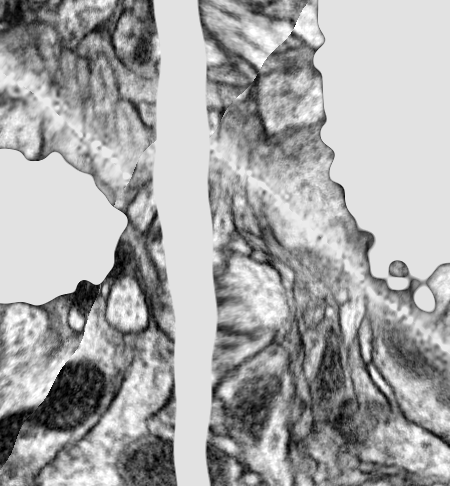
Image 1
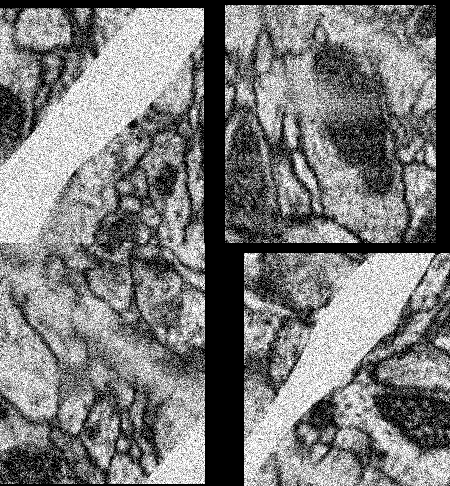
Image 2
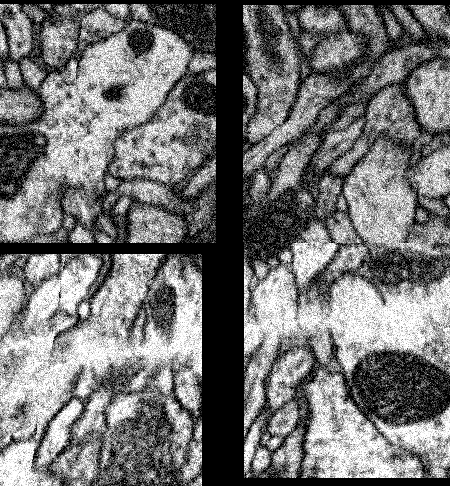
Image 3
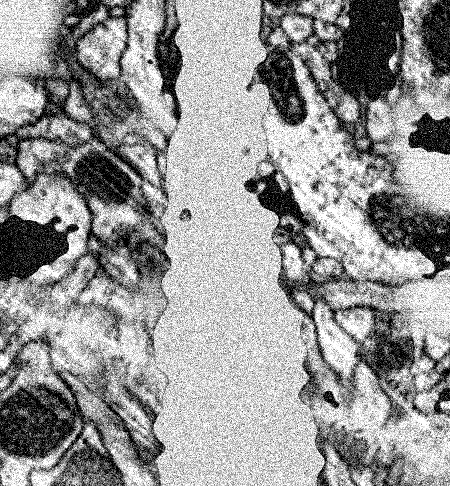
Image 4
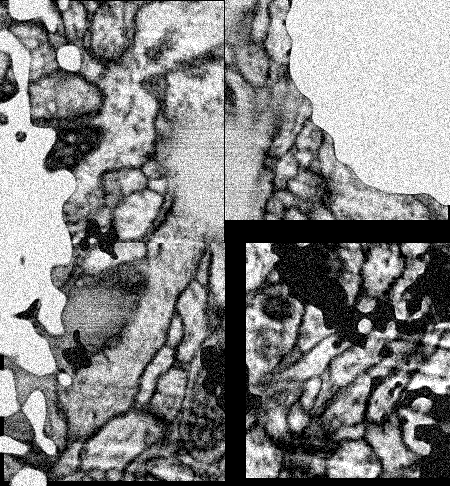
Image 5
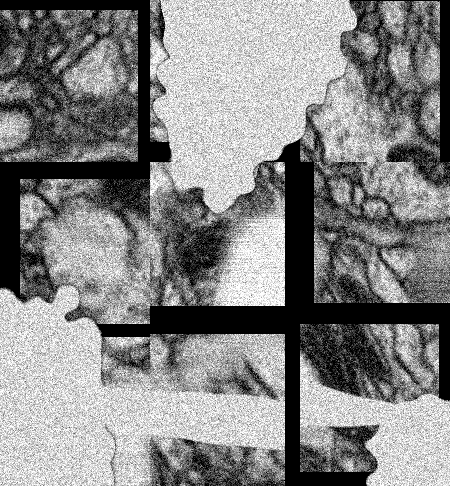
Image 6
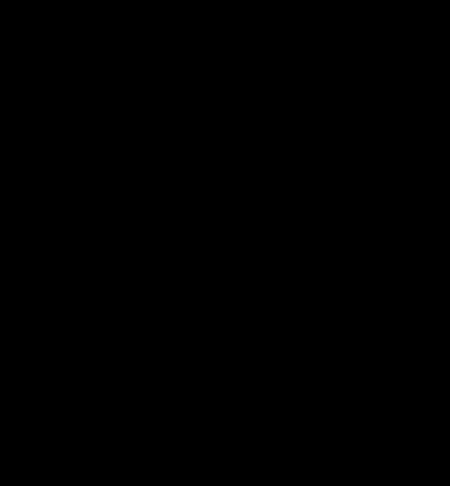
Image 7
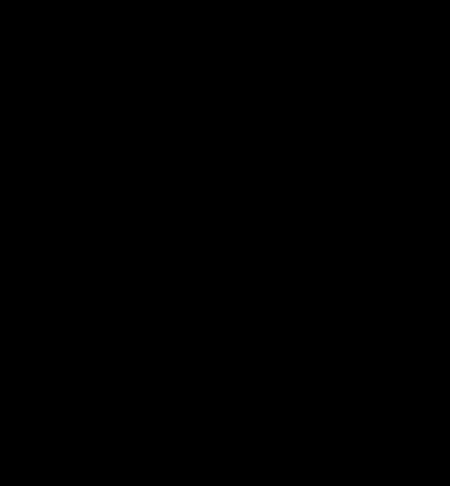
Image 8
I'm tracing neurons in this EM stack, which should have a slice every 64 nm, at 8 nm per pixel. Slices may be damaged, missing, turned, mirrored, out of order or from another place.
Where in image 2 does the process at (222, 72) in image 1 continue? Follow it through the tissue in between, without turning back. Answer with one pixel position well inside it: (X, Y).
(145, 251)

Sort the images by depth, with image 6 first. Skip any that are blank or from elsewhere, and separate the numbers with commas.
6, 4, 3, 5, 2, 1

